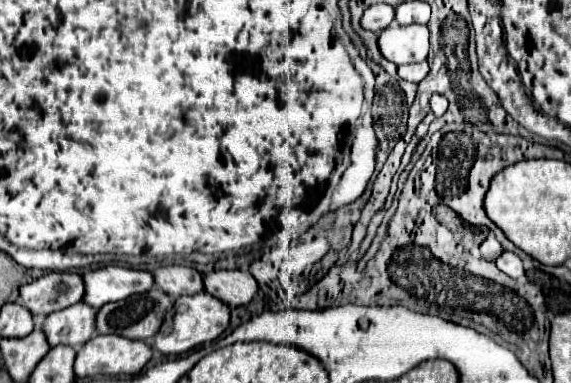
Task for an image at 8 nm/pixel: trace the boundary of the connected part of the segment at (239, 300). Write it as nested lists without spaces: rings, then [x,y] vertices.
[[[218,270],[204,276],[204,290],[228,306],[242,306],[258,294],[258,282],[244,270]]]

